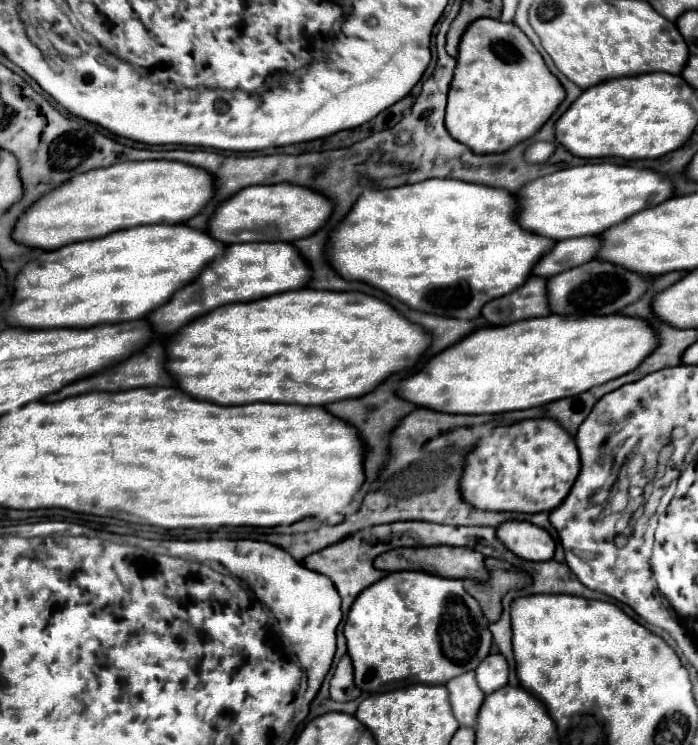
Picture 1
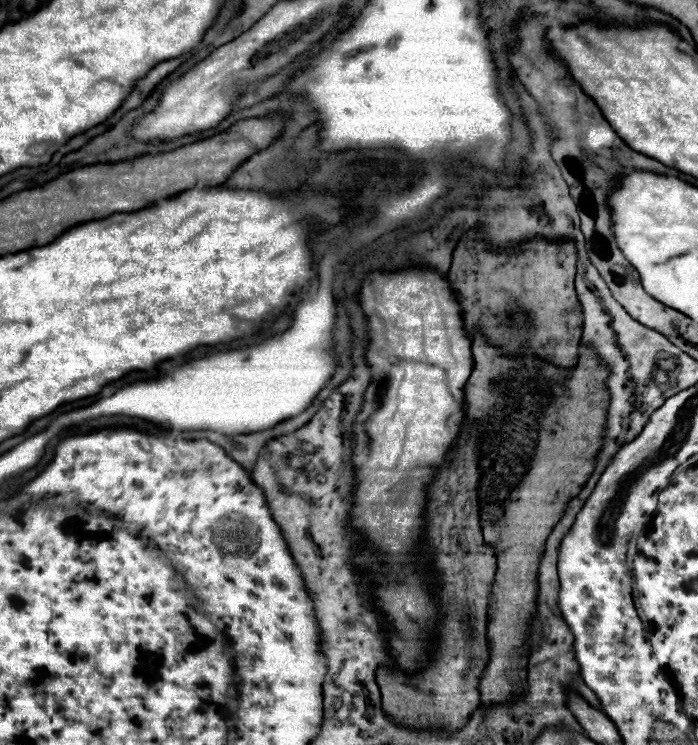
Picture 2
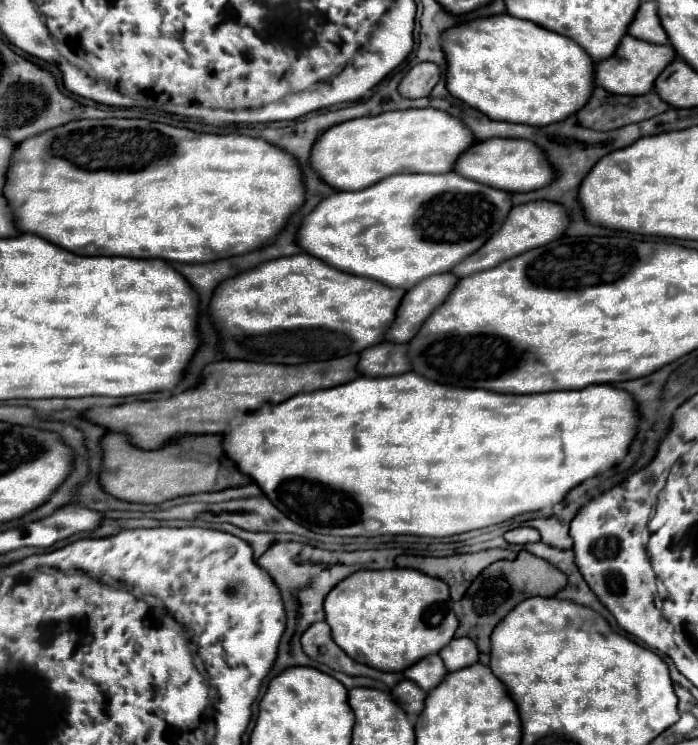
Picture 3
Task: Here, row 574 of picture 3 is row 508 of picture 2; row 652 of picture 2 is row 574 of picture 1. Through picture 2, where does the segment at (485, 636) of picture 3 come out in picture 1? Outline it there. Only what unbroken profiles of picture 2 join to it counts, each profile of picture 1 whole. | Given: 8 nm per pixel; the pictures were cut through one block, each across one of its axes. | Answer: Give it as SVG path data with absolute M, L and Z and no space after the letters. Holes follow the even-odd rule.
M494 566L490 570L488 582L480 584L480 582L472 582L472 580L464 580L464 588L472 598L478 600L488 622L496 622L502 614L502 604L500 604L502 596L508 590L524 588L530 582L532 582L530 574L526 574L522 570L504 570L502 566Z

